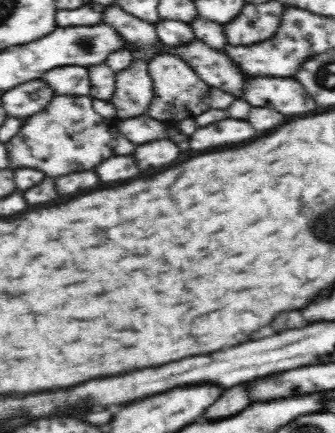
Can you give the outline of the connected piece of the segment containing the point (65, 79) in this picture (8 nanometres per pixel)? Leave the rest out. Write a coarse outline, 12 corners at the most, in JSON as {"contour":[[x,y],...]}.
{"contour":[[55,67],[42,76],[55,95],[89,95],[85,67]]}

